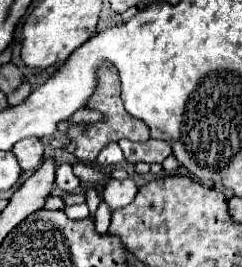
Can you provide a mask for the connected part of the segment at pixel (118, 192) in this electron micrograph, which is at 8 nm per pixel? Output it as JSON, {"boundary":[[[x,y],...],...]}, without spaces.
{"boundary":[[[111,178],[105,184],[105,188],[103,188],[103,200],[113,210],[117,210],[117,208],[123,208],[123,206],[131,204],[133,198],[137,196],[137,190],[139,188],[135,186],[135,182],[131,178],[127,178],[127,180],[115,180],[115,178]]]}

